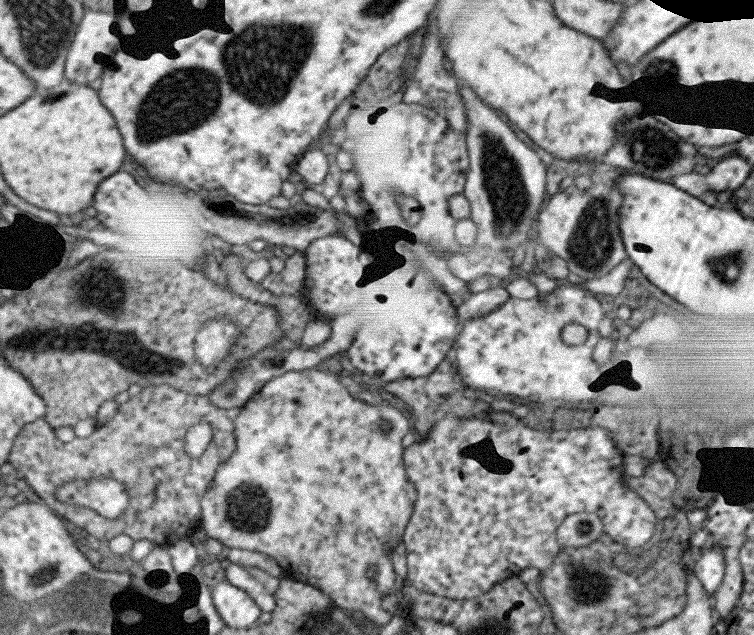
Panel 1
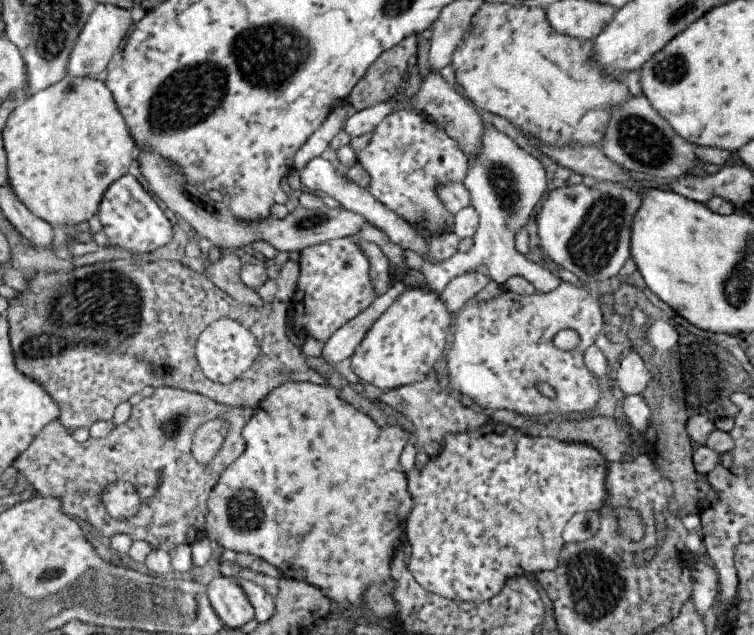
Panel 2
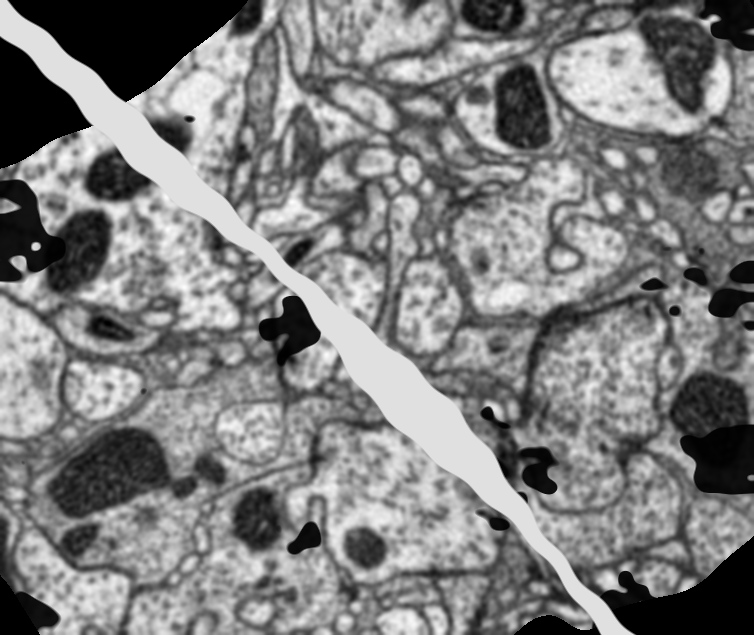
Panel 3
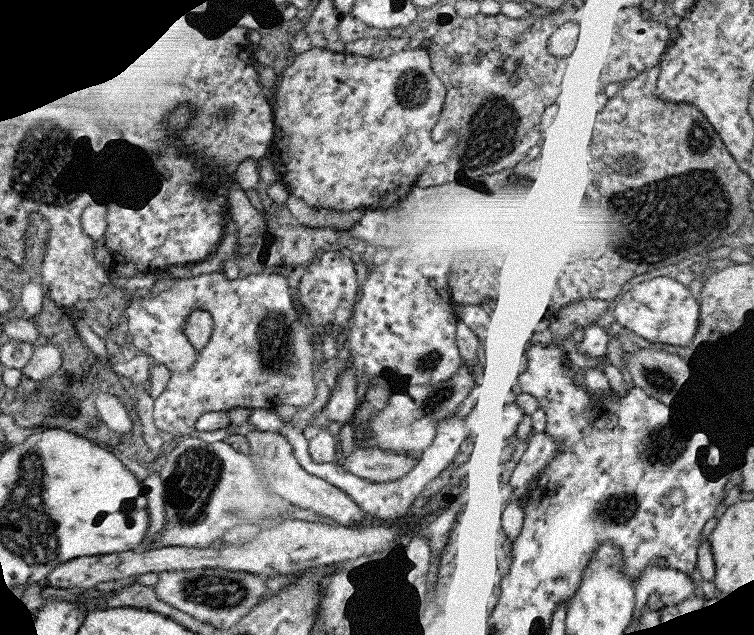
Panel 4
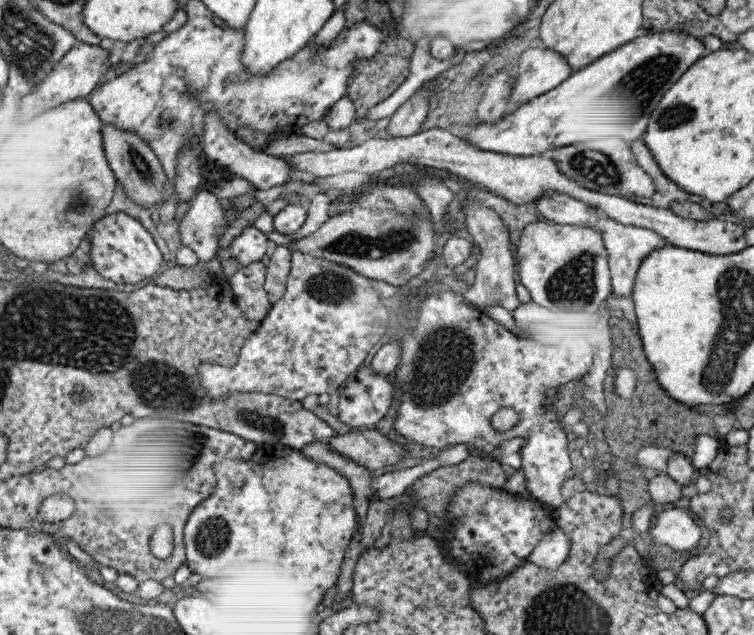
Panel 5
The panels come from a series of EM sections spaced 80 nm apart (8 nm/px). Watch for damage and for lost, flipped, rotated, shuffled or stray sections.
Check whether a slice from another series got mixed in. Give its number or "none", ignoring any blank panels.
none

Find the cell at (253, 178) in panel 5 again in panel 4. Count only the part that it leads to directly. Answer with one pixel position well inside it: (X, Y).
(541, 447)

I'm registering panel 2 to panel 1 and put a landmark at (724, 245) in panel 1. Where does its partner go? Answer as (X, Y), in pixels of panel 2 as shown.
(729, 259)

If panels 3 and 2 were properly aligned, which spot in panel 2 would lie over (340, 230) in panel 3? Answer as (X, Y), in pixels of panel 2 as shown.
(377, 223)

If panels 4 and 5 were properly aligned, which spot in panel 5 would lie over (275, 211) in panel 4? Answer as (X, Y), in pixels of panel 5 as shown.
(384, 486)

